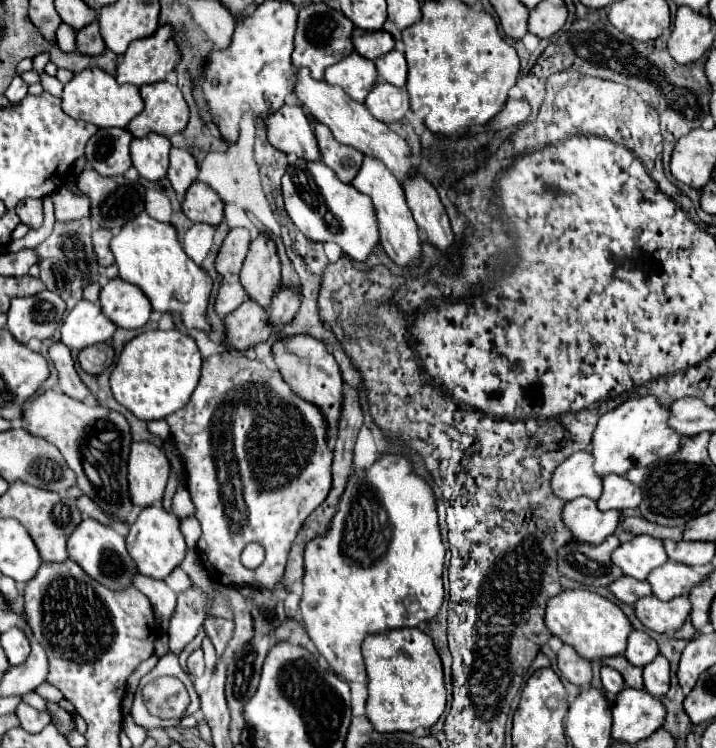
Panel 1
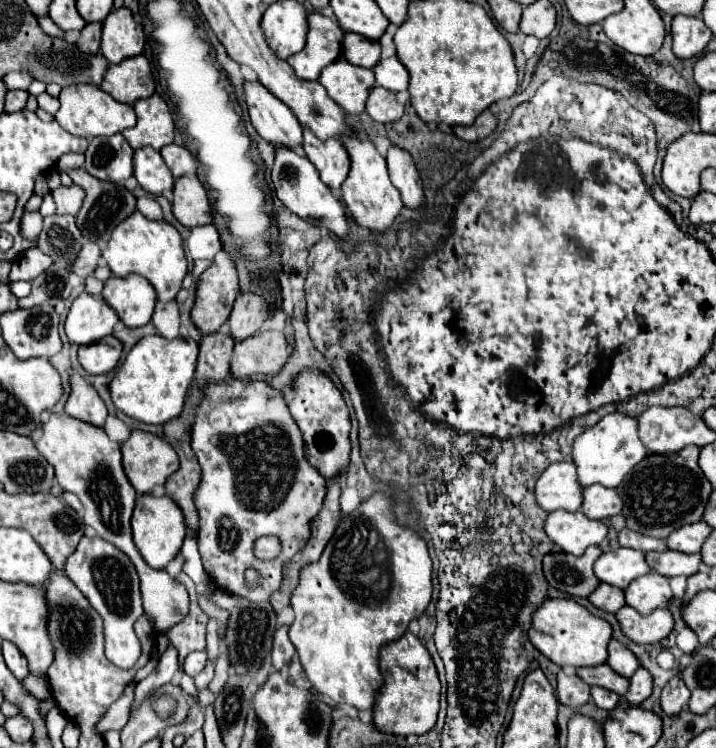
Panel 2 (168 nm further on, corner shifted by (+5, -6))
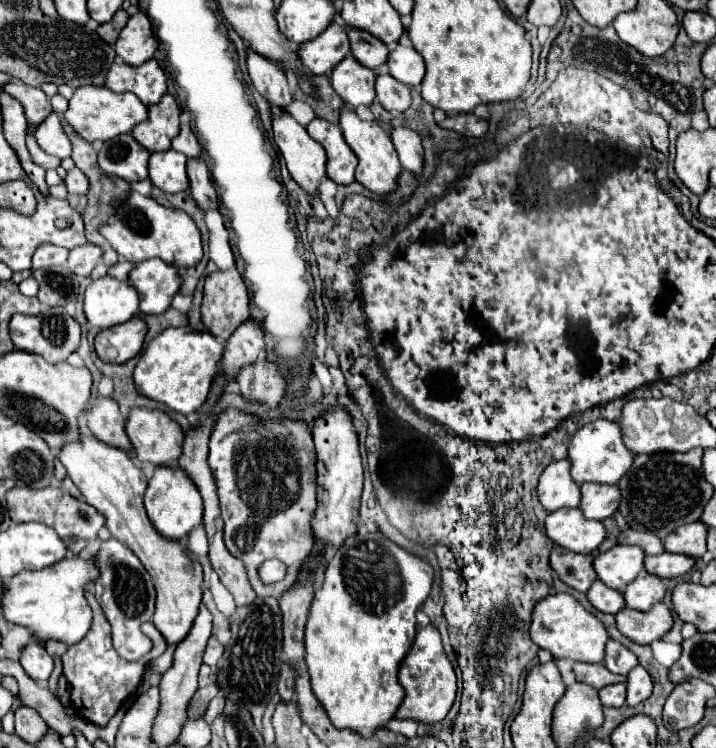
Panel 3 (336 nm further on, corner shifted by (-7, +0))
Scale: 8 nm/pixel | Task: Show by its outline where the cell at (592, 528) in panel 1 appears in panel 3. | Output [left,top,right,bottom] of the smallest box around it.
[544,508,606,554]

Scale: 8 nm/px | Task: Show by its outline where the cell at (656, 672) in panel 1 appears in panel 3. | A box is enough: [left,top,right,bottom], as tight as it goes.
[626,666,652,706]

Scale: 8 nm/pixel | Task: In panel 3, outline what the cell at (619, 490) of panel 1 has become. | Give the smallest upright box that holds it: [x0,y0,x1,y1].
[580,484,620,520]

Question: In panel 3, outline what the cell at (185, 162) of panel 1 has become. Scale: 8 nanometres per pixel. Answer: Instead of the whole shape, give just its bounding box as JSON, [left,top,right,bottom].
[172,126,202,158]

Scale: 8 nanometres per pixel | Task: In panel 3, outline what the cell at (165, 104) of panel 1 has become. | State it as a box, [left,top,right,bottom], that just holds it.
[132,94,180,152]

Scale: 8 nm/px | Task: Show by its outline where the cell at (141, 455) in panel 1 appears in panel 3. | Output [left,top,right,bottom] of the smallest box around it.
[126,408,182,466]

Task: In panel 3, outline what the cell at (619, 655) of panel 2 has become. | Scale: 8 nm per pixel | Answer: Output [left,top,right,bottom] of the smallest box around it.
[604,640,638,676]

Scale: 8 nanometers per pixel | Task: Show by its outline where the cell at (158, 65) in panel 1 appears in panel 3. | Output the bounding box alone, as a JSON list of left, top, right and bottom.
[106,60,168,106]

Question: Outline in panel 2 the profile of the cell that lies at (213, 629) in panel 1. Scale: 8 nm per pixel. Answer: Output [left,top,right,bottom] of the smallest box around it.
[194,660,214,690]

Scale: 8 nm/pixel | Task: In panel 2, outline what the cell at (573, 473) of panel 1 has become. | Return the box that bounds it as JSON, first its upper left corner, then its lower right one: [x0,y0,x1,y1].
[536,460,582,512]

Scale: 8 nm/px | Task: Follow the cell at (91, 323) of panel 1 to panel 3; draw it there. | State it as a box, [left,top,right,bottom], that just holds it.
[84,276,138,330]

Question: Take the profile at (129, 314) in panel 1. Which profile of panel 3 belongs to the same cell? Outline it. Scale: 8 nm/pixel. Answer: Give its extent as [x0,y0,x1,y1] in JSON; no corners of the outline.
[128,260,180,314]

